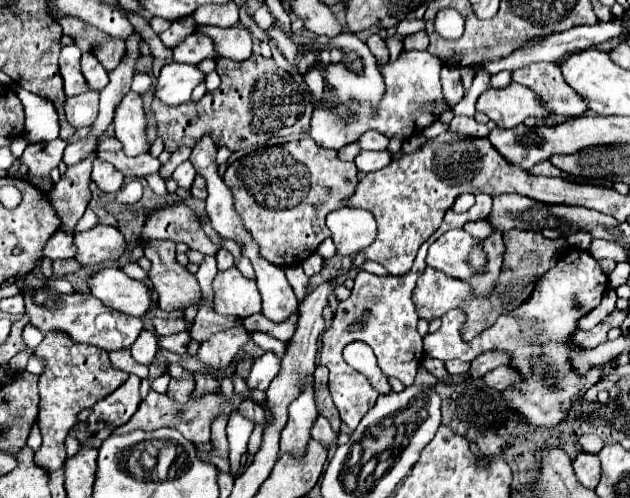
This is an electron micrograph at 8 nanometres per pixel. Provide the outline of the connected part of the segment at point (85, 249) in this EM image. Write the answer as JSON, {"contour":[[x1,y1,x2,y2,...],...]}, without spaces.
{"contour":[[94,226,86,232,74,234,74,244,78,248,76,260,86,266,96,266,106,260,118,260,126,250,124,236,114,226]]}

